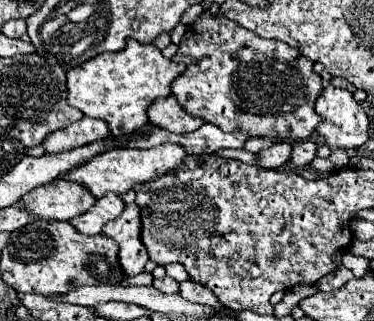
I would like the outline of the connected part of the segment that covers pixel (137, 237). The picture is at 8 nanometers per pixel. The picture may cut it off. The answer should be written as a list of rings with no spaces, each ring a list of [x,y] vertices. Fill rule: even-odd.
[[[127,204],[117,220],[103,226],[103,234],[119,244],[119,262],[127,278],[143,272],[149,256],[141,242],[141,210],[137,204]]]

